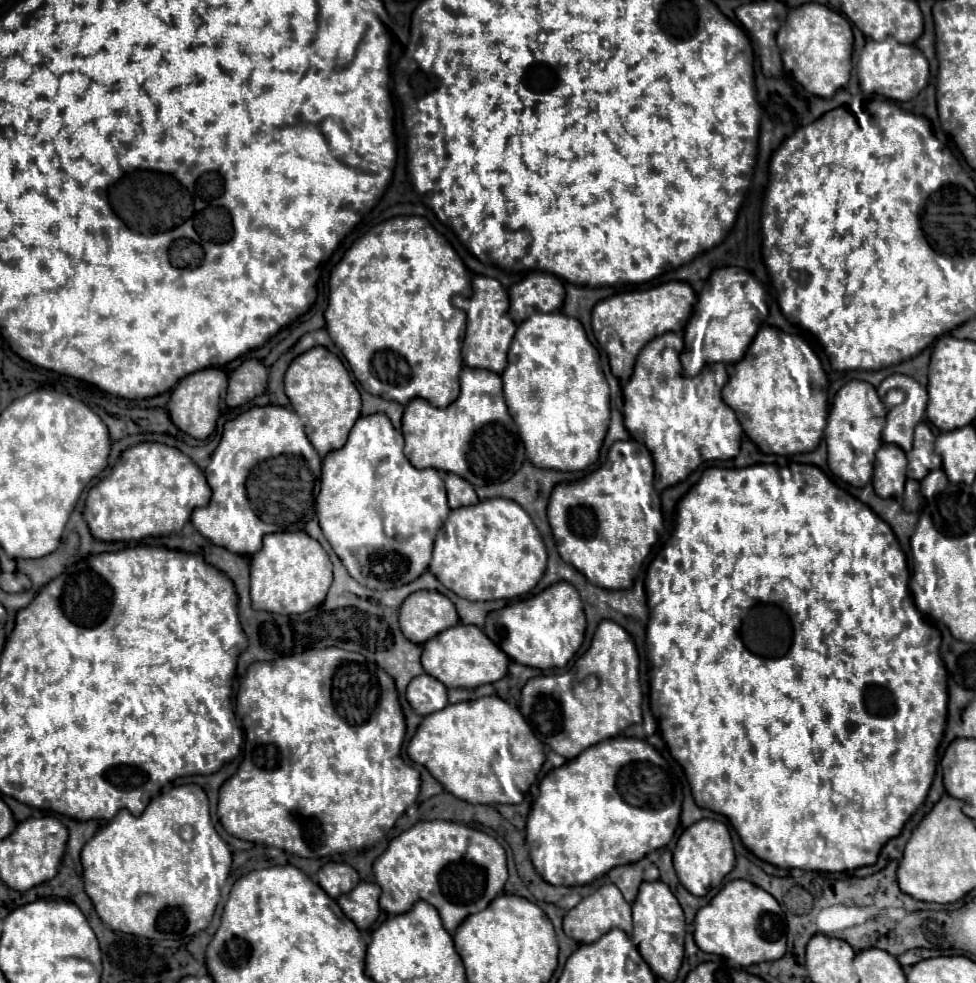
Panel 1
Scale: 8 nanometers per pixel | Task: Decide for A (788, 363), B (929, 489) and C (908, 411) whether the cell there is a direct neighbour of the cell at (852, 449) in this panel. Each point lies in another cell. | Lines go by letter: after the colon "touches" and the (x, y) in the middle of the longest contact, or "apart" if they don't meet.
A: touches (826, 421)
B: apart
C: touches (891, 407)

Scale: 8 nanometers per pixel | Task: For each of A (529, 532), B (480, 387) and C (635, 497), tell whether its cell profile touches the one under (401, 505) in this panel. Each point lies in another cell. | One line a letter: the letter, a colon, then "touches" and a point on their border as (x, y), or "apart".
A: touches (434, 539)
B: touches (411, 462)
C: apart

